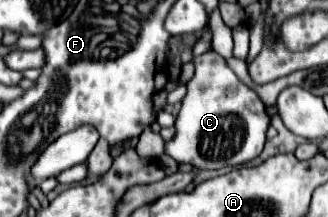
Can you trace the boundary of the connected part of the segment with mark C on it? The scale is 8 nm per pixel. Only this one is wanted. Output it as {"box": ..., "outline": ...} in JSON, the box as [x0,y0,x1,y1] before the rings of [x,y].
{"box":[166,49,270,169],"outline":[[[212,49],[194,57],[194,69],[194,77],[186,83],[186,95],[176,119],[176,137],[166,143],[166,155],[190,163],[196,169],[234,167],[258,157],[270,125],[260,97],[256,97]]]}

